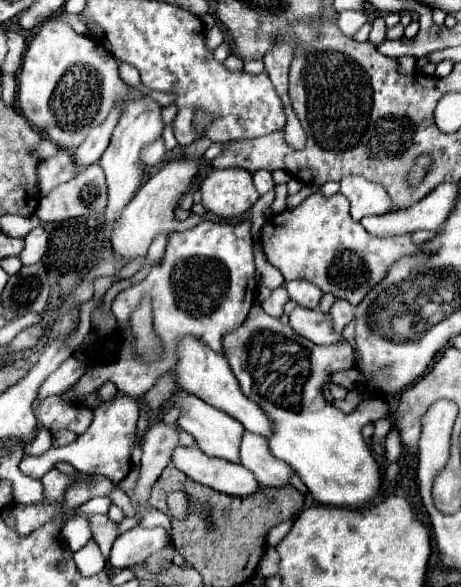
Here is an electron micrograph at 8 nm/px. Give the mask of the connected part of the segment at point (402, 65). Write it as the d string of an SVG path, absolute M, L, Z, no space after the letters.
M402 56L402 58L398 58L398 72L400 74L414 74L414 72L418 72L416 58L414 56Z

